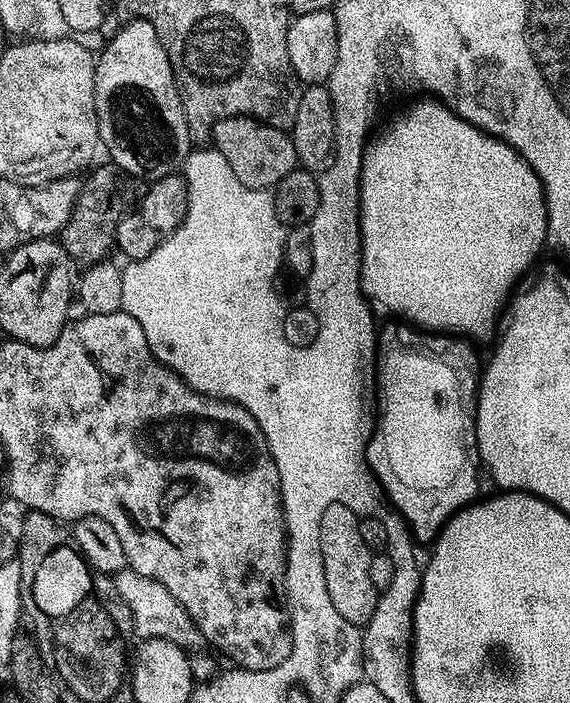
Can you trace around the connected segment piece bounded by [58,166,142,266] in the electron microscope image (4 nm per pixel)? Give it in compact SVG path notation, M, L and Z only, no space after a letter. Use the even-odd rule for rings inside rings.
M107 167L91 169L92 177L88 181L83 181L73 212L58 236L59 243L63 244L69 261L77 265L80 263L80 266L101 263L107 257L104 255L110 250L113 251L121 216L128 215L140 203L141 181L121 168Z

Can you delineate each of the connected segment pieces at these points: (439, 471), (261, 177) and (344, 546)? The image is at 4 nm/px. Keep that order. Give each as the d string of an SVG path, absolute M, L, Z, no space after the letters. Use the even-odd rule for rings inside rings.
M404 336L391 341L392 361L385 366L384 372L388 376L381 378L374 384L374 396L380 399L380 416L375 417L374 431L368 441L368 466L371 468L376 479L380 483L387 499L392 499L392 504L397 508L399 515L405 525L410 529L411 535L420 540L435 541L439 537L441 528L447 525L448 521L455 517L456 513L467 508L469 504L477 499L476 496L476 464L480 460L480 450L478 447L478 365L468 357L455 360L452 356L443 356L443 351L430 350L429 345L420 338Z
M231 116L212 128L211 143L230 162L230 170L247 188L275 189L286 174L290 174L298 166L294 142L291 135L283 128L275 128L253 116Z
M334 502L326 506L322 513L322 566L326 574L326 590L328 596L334 598L334 606L338 606L338 614L346 618L346 622L357 626L367 626L376 614L378 589L370 582L370 562L374 555L371 548L362 542L360 529L361 517L356 515L342 502Z

